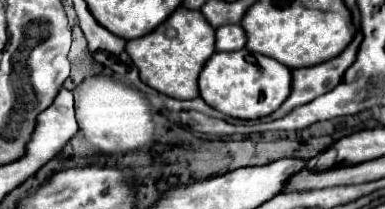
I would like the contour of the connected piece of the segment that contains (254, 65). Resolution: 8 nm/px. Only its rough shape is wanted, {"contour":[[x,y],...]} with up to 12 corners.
{"contour":[[248,50],[214,52],[200,98],[242,120],[290,96],[290,70]]}

